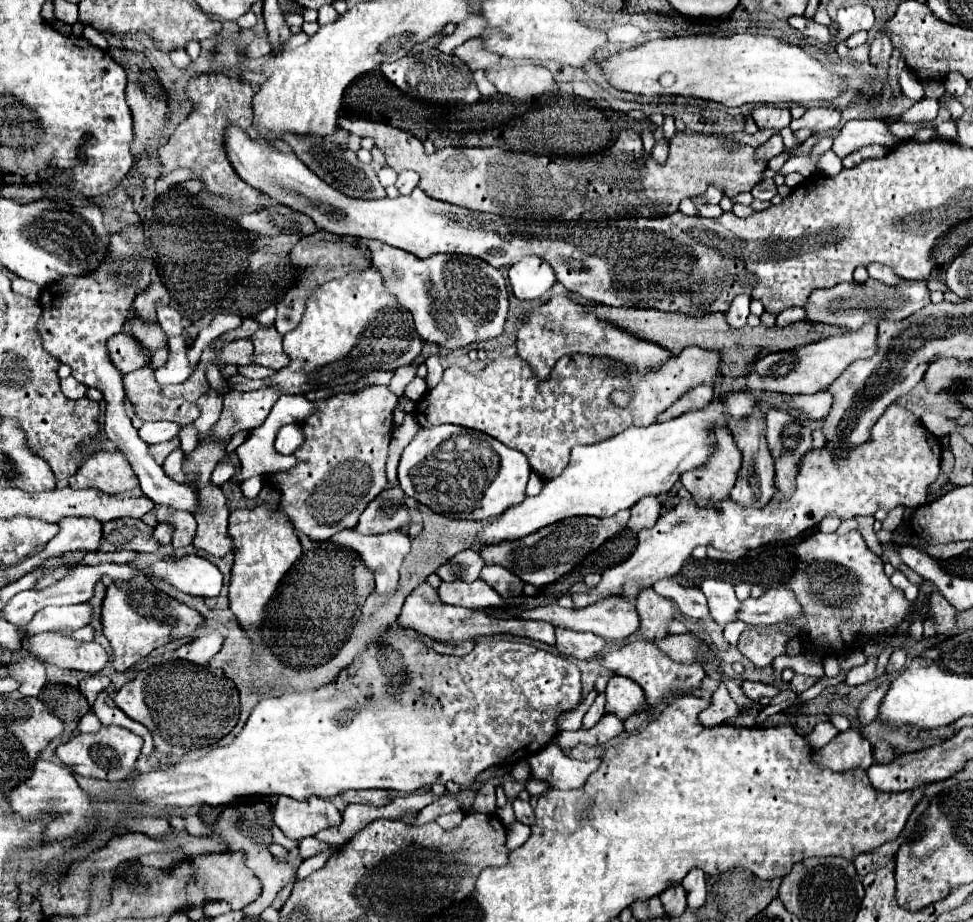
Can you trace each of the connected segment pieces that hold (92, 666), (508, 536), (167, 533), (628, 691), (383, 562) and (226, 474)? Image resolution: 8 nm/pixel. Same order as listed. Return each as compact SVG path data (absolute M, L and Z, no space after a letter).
M40 633L22 639L22 649L30 651L42 663L54 663L62 669L98 673L108 663L106 649L96 641L78 641L60 633Z
M746 389L734 395L730 393L722 399L714 397L708 407L694 409L666 423L654 423L650 427L630 427L624 433L604 439L602 443L574 447L562 475L546 481L536 497L526 497L522 503L508 507L492 523L486 523L474 535L468 549L482 551L502 541L522 539L546 525L576 515L612 517L622 509L630 509L646 495L670 491L684 471L706 463L714 449L714 425L720 423L722 427L726 427L726 415L732 415L734 419L746 417L754 405L758 405L762 413L766 413L766 407L774 407L776 403L768 401L762 393Z
M158 523L158 527L154 529L154 539L158 539L160 545L168 545L172 537L172 527L166 523Z
M614 675L606 687L606 713L616 715L618 719L626 719L632 713L640 713L644 703L642 689L626 677Z
M346 529L346 531L340 531L338 535L334 535L332 543L342 545L342 547L350 547L350 549L354 549L360 555L364 565L376 573L376 589L374 589L376 605L388 603L388 599L396 593L396 587L398 587L400 565L402 565L406 553L410 551L408 535L404 535L400 531L384 533L384 535L358 535L358 531L354 531L354 529Z
M232 453L232 461L228 465L216 465L212 473L212 483L220 485L220 481L228 481L234 475L234 463L238 463L238 457Z

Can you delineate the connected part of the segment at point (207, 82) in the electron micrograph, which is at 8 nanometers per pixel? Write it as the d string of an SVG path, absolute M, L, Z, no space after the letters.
M200 75L188 83L186 95L194 103L194 109L188 119L180 123L168 139L162 141L162 147L158 149L160 161L164 165L162 173L170 173L176 167L188 167L198 175L200 181L204 181L206 191L212 191L226 199L234 199L242 205L264 205L264 195L236 175L222 147L224 129L228 123L234 123L244 131L248 131L252 123L254 89L250 87L250 83L230 79L226 75Z

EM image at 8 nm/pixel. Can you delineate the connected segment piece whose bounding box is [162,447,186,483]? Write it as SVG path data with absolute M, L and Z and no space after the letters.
M179 447L166 458L162 465L164 472L178 483L184 483L186 479L182 470L183 457L182 450Z

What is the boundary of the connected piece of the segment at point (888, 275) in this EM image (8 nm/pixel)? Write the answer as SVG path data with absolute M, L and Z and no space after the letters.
M872 263L872 265L868 267L868 275L870 275L870 279L876 279L876 281L880 281L880 283L884 283L884 285L890 285L890 287L906 281L906 279L902 279L900 275L894 275L894 271L890 271L890 267L886 267L886 265L876 265L876 263Z

